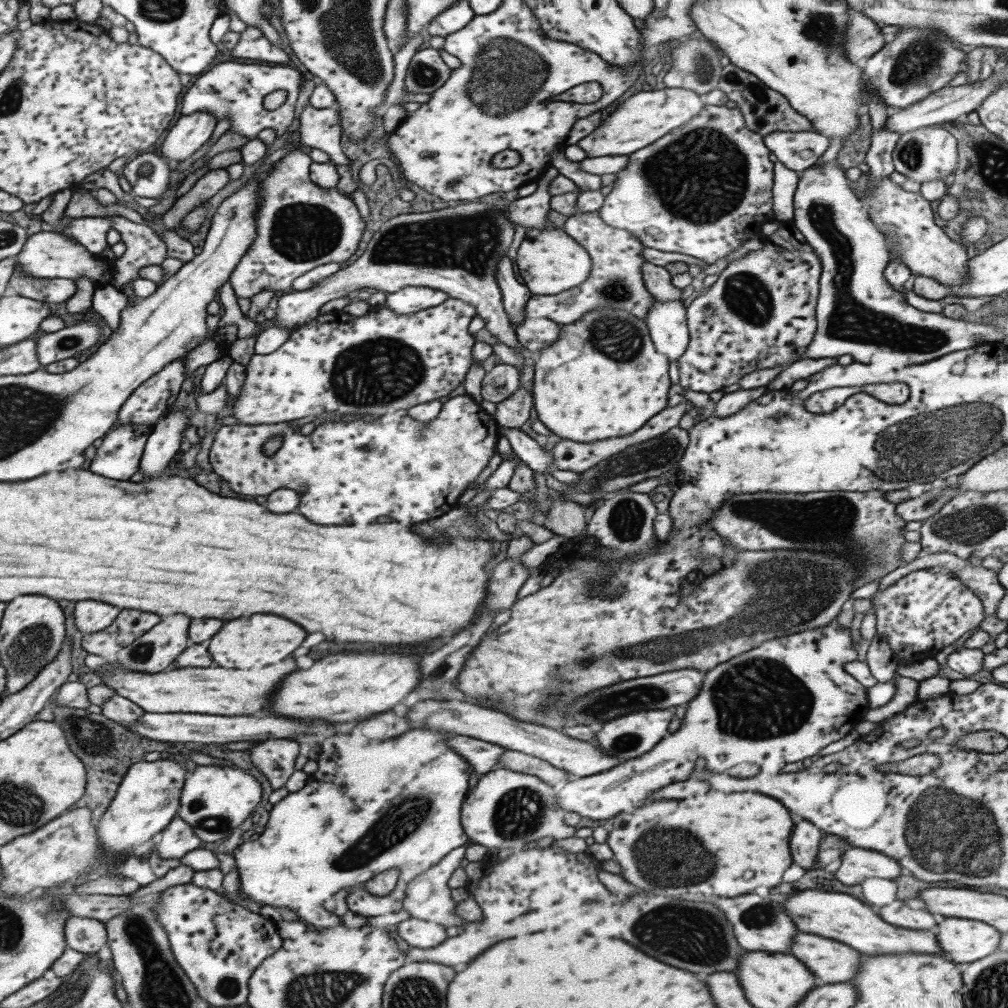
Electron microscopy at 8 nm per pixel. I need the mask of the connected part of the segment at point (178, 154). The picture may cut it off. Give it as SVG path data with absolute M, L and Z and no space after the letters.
M210 112L180 115L165 134L161 154L171 163L189 158L212 135L215 123L216 116Z

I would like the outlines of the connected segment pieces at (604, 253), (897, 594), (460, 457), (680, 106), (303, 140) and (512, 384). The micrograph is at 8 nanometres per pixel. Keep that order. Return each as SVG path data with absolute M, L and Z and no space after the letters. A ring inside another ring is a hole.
M598 211L577 213L567 217L563 232L580 244L590 256L591 268L587 278L579 284L553 295L531 295L524 306L524 318L543 317L559 325L571 324L583 312L605 306L605 308L627 311L635 318L645 318L649 305L655 300L643 286L640 264L645 260L640 250L645 247L625 230L607 226L598 215Z
M937 567L911 571L885 589L877 589L869 599L878 637L889 645L896 663L917 661L960 642L984 618L979 597L956 574Z
M465 394L449 398L449 400L442 404L438 416L435 416L433 420L426 423L427 424L421 424L419 421L413 420L407 416L401 417L397 422L387 422L386 424L381 424L378 419L367 423L364 423L361 419L355 419L350 422L327 421L320 426L315 427L308 436L302 436L300 433L295 433L293 428L291 428L287 422L267 425L218 425L211 436L213 442L211 442L211 447L208 447L208 460L213 472L215 472L221 479L225 480L233 492L251 497L267 497L270 492L273 492L278 488L290 488L291 490L296 490L299 493L299 508L297 508L295 512L301 512L301 514L307 516L307 520L311 520L313 524L347 524L347 514L349 514L349 524L359 524L359 522L363 524L363 520L365 520L365 522L373 522L373 520L379 518L379 516L387 516L387 518L392 518L397 522L417 524L442 516L448 511L456 508L460 495L463 494L465 489L472 485L473 481L479 476L479 472L487 466L489 458L496 453L495 443L497 443L498 440L499 427L495 420L493 420L493 417L486 414L480 404L475 403L473 399ZM273 435L283 435L283 440L281 440L281 446L268 457L263 454L261 447L265 444L265 441Z
M677 87L640 91L623 97L622 103L606 120L601 121L592 133L578 140L576 145L585 152L585 158L630 155L691 120L705 105L702 97L692 90Z
M306 105L299 112L300 144L329 155L329 163L333 166L348 166L351 161L343 155L339 145L340 130L340 116L334 106L318 109Z
M509 364L495 365L481 380L480 396L482 400L497 403L511 397L518 390L517 372L513 366Z

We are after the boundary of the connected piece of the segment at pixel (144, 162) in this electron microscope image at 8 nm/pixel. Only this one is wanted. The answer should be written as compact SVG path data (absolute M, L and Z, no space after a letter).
M149 152L138 154L122 167L122 175L131 187L132 195L160 198L167 190L170 165Z

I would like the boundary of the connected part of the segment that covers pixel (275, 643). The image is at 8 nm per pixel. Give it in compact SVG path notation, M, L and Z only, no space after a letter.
M249 616L227 622L207 644L211 664L223 668L267 666L289 656L305 638L305 630L281 616Z

